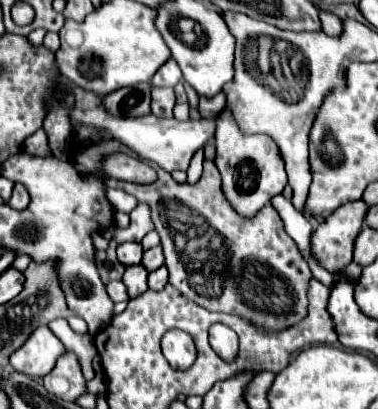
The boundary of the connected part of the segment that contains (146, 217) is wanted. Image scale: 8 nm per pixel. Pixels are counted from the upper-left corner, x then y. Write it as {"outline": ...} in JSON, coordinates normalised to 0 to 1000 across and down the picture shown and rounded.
{"outline":[[[368,496],[352,521],[347,521],[347,545],[336,560],[310,560],[304,565],[304,584],[315,594],[331,589],[373,589],[394,565],[405,565],[405,540],[399,540],[399,521],[394,521],[394,501],[389,496]]]}

